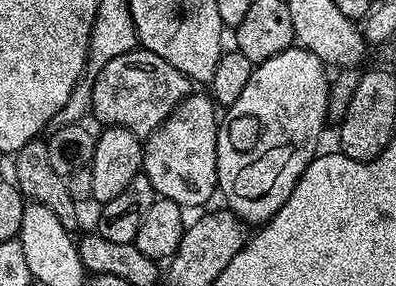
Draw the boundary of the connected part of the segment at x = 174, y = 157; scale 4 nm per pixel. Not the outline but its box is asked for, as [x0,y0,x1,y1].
[142,92,220,207]

